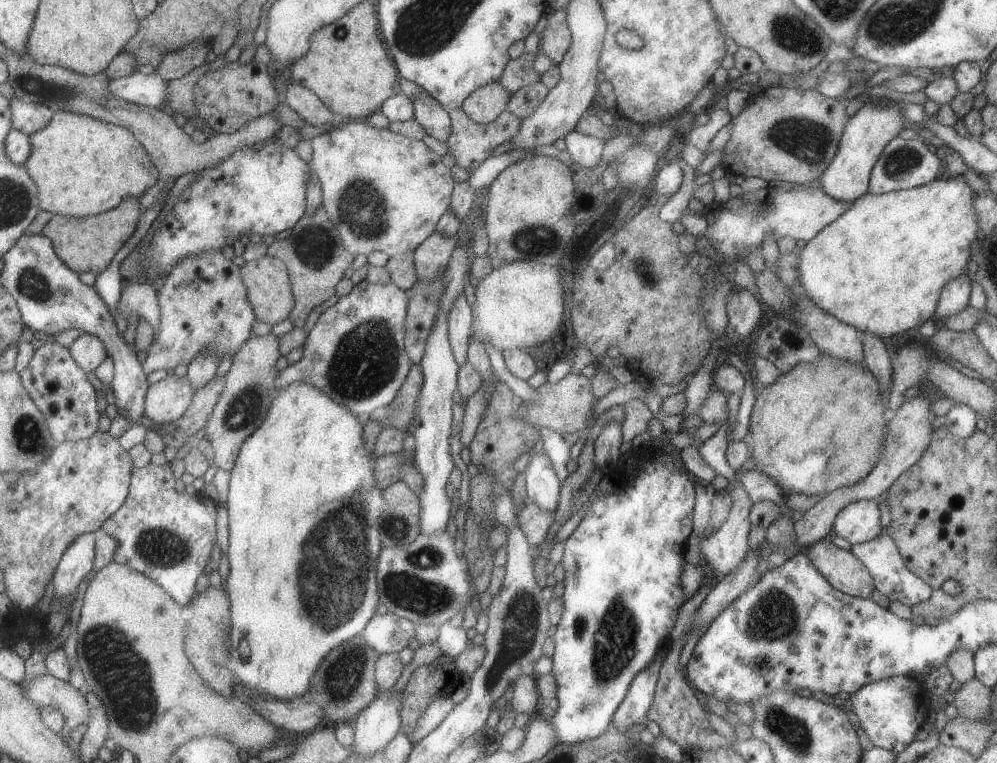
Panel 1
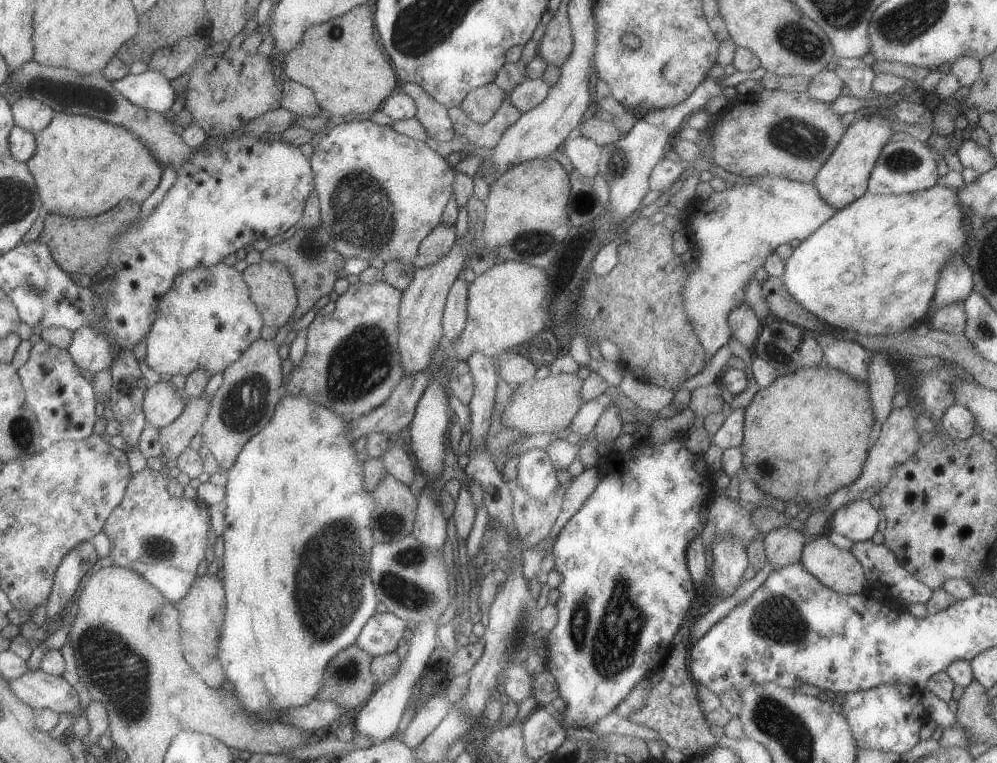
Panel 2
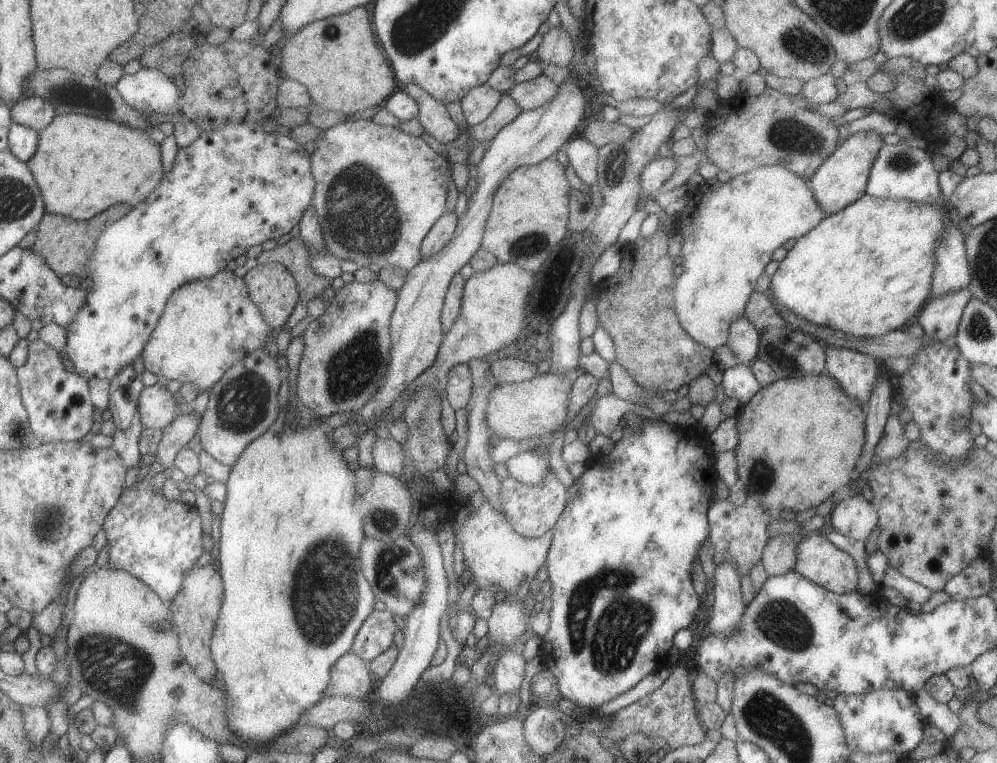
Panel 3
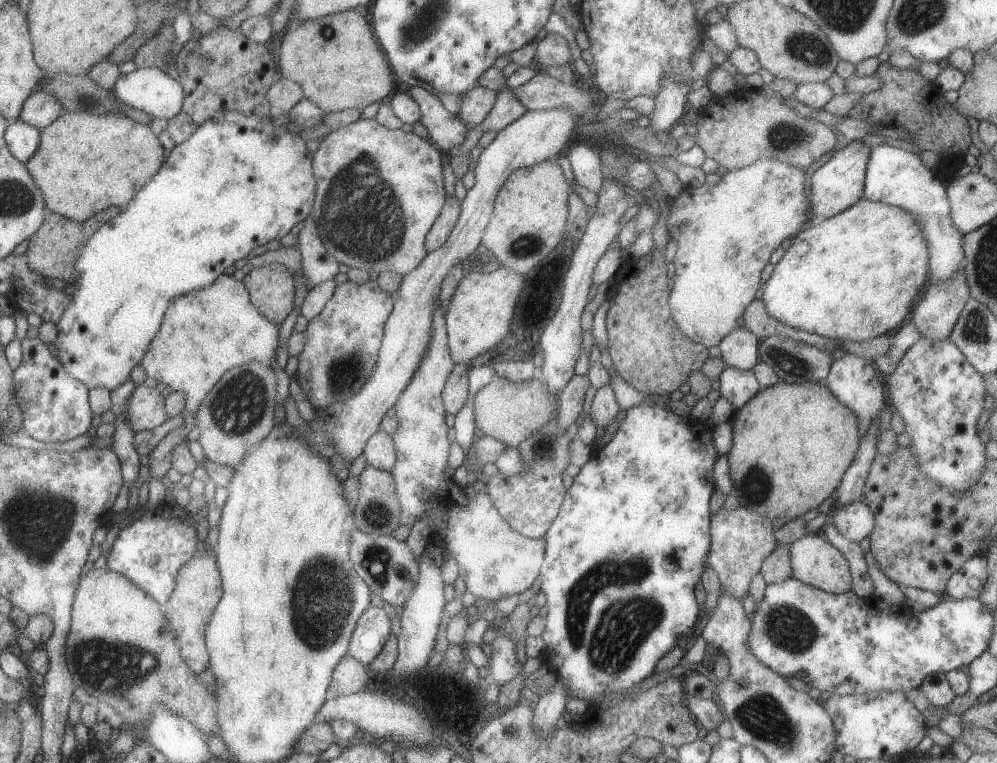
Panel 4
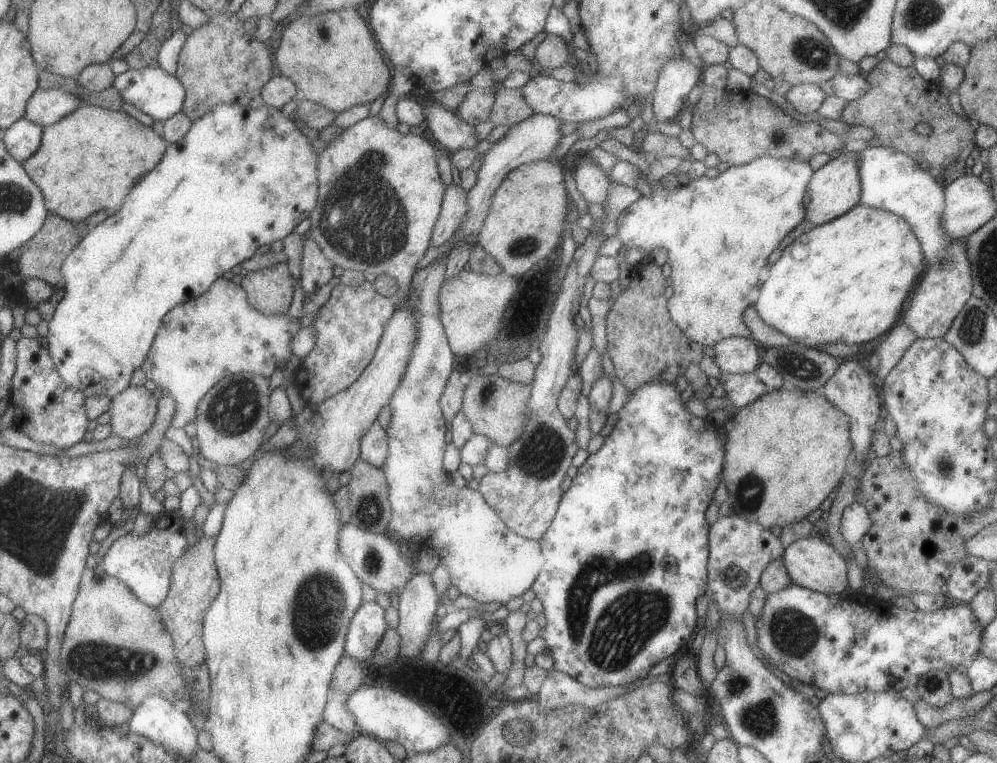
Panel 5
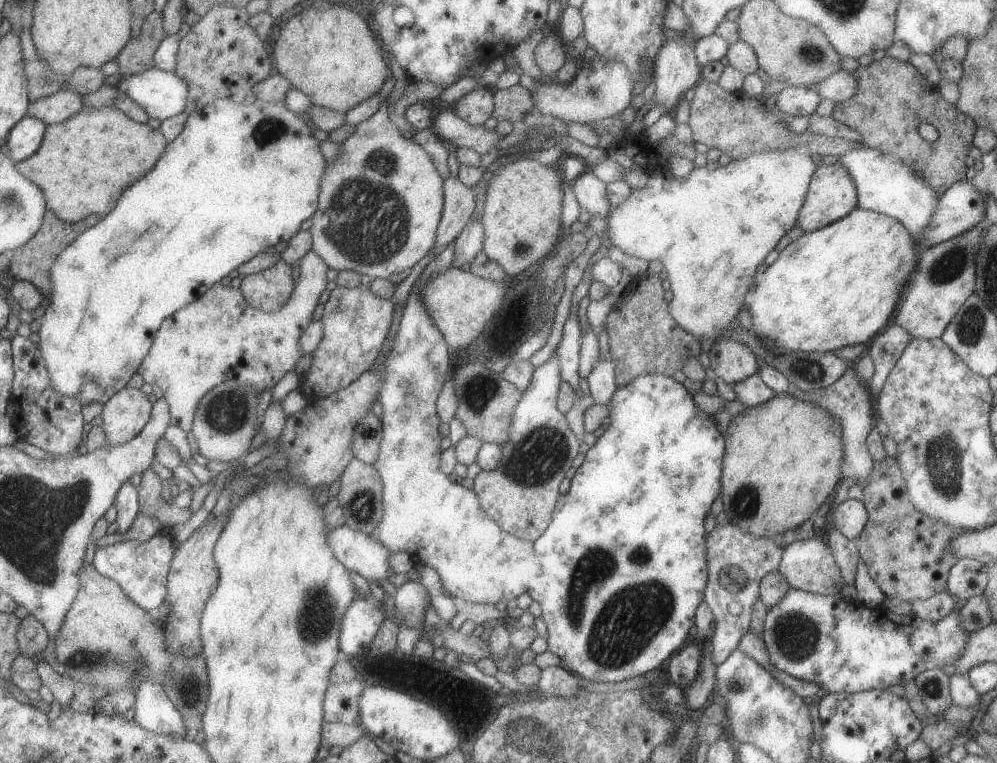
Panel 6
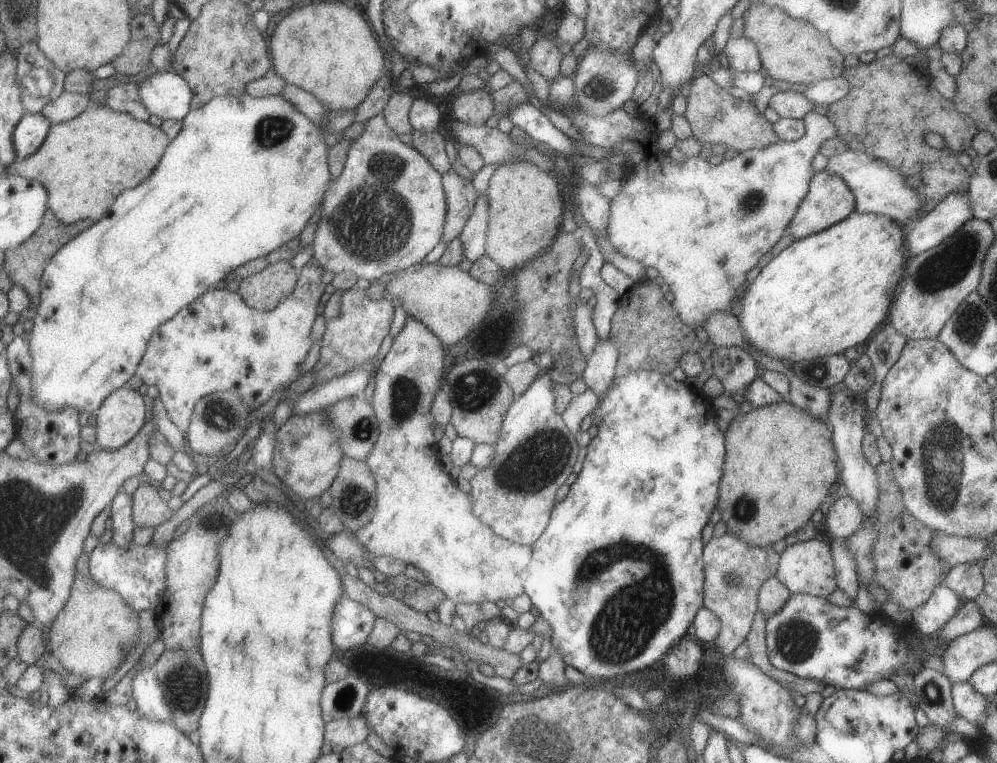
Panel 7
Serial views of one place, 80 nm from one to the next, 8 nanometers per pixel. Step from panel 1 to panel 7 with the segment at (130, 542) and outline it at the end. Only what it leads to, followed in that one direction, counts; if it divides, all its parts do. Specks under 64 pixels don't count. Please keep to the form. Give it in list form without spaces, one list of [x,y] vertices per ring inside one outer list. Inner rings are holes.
[[[133,542],[126,549],[113,544],[101,544],[93,548],[87,557],[88,571],[91,578],[106,589],[114,590],[129,605],[135,613],[139,611],[158,610],[161,595],[164,593],[165,571],[167,558],[166,546],[137,545]]]

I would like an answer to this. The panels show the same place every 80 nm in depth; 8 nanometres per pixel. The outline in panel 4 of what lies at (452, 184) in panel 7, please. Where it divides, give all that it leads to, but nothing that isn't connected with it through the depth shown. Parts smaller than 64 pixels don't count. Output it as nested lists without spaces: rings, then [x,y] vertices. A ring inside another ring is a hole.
[[[454,196],[446,197],[440,213],[432,222],[432,225],[428,228],[424,236],[424,249],[427,253],[443,246],[443,243],[450,235],[455,221],[458,219],[460,206],[461,204],[459,204]]]

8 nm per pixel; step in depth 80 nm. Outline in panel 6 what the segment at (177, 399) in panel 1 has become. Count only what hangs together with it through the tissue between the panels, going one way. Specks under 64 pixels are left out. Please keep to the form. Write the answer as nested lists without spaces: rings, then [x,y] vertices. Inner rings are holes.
[[[125,386],[108,398],[100,418],[106,442],[118,445],[131,440],[147,424],[152,407],[151,396],[140,389]]]

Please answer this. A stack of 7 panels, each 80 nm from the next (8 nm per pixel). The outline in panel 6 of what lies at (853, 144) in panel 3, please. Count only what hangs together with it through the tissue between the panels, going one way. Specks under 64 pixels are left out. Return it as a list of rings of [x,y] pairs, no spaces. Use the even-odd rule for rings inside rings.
[[[837,161],[831,165],[822,165],[815,169],[808,184],[803,206],[799,209],[796,226],[805,231],[814,231],[831,224],[845,216],[856,207],[857,193],[850,174]]]

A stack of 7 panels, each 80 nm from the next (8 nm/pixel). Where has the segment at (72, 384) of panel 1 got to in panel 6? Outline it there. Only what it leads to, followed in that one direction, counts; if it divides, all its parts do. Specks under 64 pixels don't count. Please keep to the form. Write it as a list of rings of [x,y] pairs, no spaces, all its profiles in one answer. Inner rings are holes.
[[[15,335],[10,340],[12,354],[12,389],[10,396],[13,410],[13,424],[19,438],[48,452],[51,458],[73,454],[83,438],[82,404],[76,398],[56,393],[50,385],[50,378],[43,357],[35,342]]]

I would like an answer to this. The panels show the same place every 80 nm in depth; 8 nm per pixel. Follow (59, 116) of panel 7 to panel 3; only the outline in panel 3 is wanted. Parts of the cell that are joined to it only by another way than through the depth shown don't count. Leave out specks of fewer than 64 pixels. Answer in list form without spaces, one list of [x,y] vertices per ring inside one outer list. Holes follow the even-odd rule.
[[[25,95],[10,108],[12,122],[34,131],[47,126],[56,115],[54,107],[38,96]]]

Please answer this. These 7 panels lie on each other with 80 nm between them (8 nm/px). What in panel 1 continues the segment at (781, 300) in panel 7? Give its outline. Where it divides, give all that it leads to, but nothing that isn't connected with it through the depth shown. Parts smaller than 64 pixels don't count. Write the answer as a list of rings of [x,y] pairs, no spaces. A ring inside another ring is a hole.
[[[948,174],[942,177],[938,176],[936,179],[927,182],[927,184],[922,184],[912,189],[891,191],[880,195],[865,193],[857,197],[852,202],[849,210],[846,210],[839,218],[824,226],[804,245],[798,260],[798,281],[800,282],[800,287],[819,308],[826,310],[838,321],[850,324],[861,332],[867,331],[881,338],[887,338],[888,336],[901,334],[905,330],[909,330],[909,328],[921,328],[926,320],[934,318],[941,289],[952,279],[960,275],[968,275],[968,272],[972,269],[972,254],[977,248],[976,245],[981,234],[977,225],[977,212],[973,207],[973,201],[976,197],[977,195],[969,187],[969,184],[965,182],[962,175],[950,177]]]

